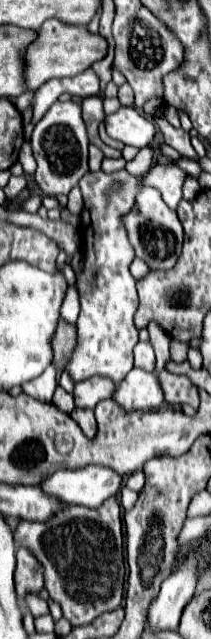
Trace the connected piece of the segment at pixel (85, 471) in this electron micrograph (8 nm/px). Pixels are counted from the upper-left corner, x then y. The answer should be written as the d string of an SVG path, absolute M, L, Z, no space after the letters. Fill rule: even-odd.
M107 467L59 469L39 483L39 489L61 503L95 509L119 491L121 481L123 479Z

